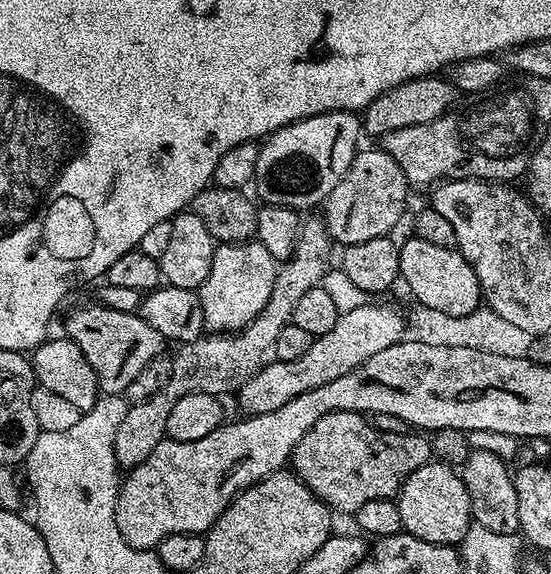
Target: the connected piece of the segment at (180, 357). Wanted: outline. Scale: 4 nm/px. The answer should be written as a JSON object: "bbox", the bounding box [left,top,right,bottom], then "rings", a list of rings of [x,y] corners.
{"bbox":[115,219,331,470],"rings":[[[302,219],[297,230],[297,244],[293,247],[293,255],[278,267],[271,298],[257,317],[246,328],[233,330],[228,334],[202,334],[195,342],[180,345],[175,350],[177,352],[171,358],[172,372],[167,382],[147,399],[132,403],[127,414],[123,416],[123,420],[119,422],[119,427],[115,432],[115,458],[120,469],[132,470],[134,466],[141,465],[155,446],[161,444],[166,437],[167,417],[179,398],[183,398],[183,394],[202,392],[221,398],[224,397],[224,392],[236,393],[237,389],[242,388],[260,368],[270,363],[275,338],[279,338],[279,330],[283,330],[283,326],[287,326],[292,321],[295,302],[299,300],[300,295],[307,294],[307,290],[318,287],[325,273],[330,271],[329,248],[331,249],[331,241],[324,219]]]}

